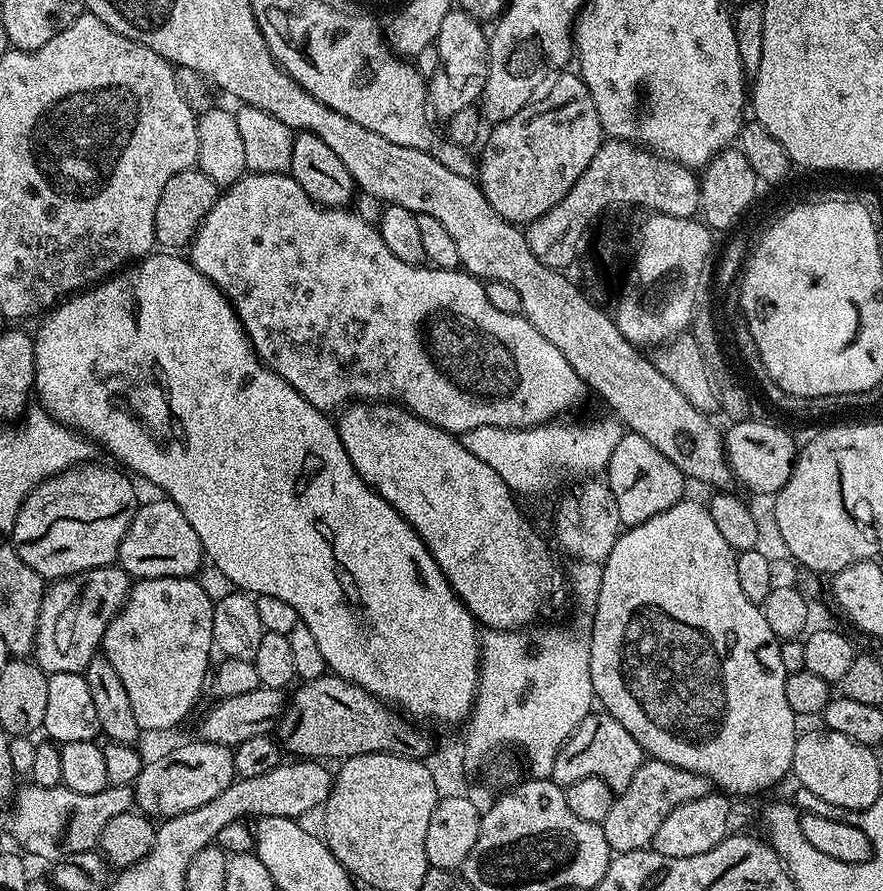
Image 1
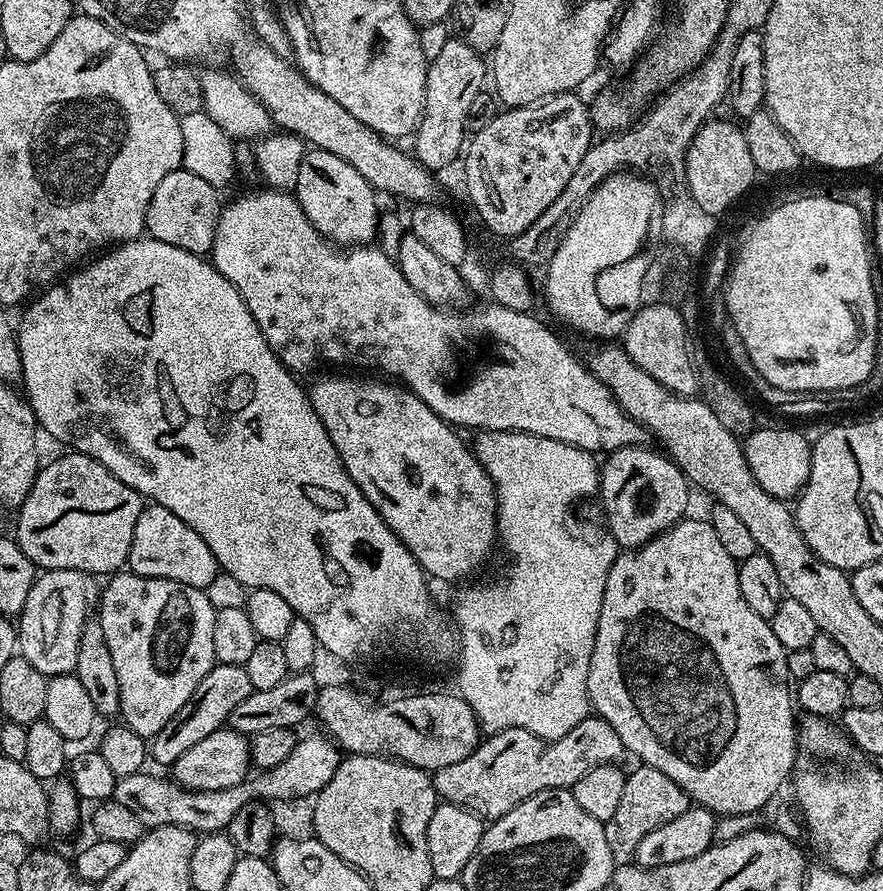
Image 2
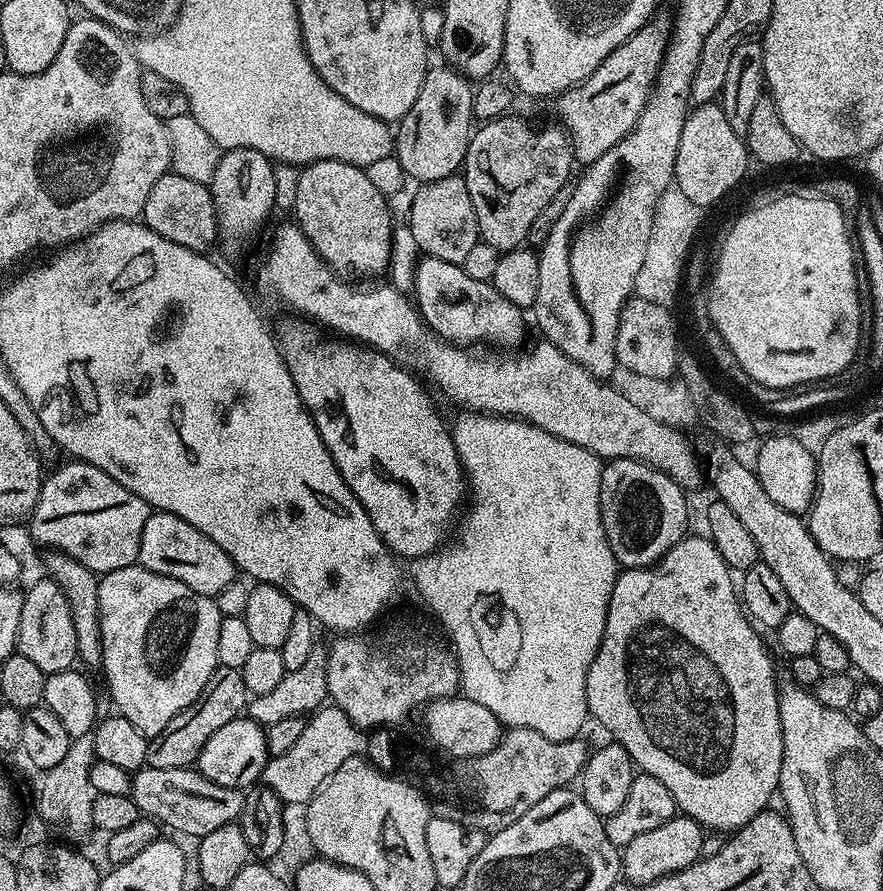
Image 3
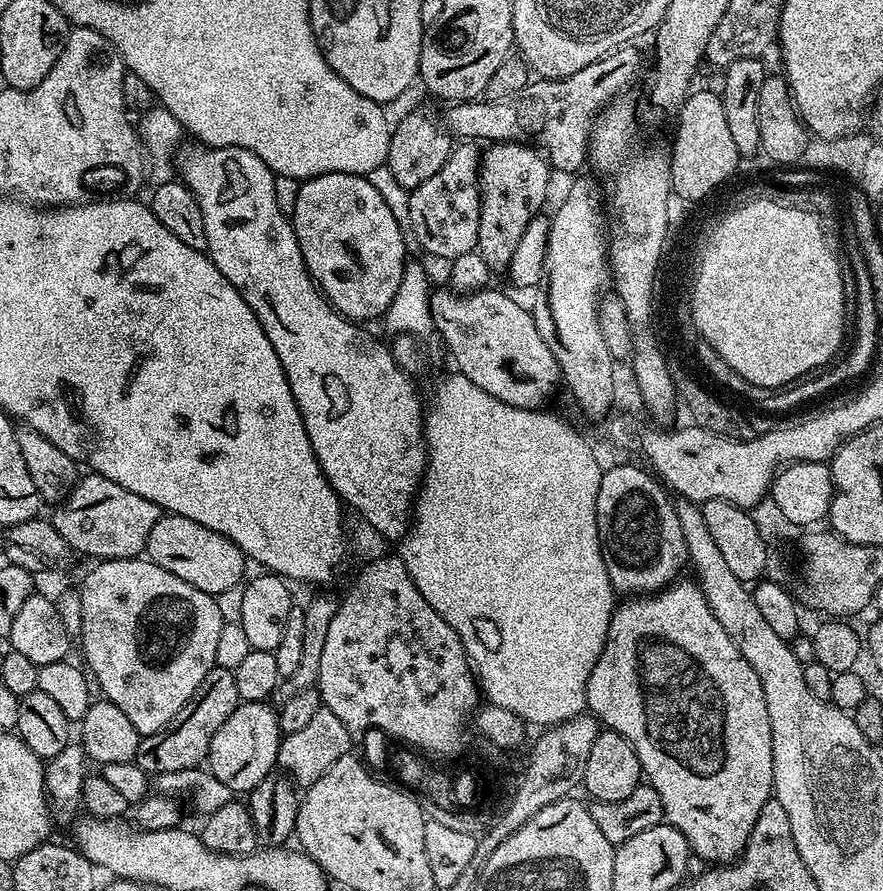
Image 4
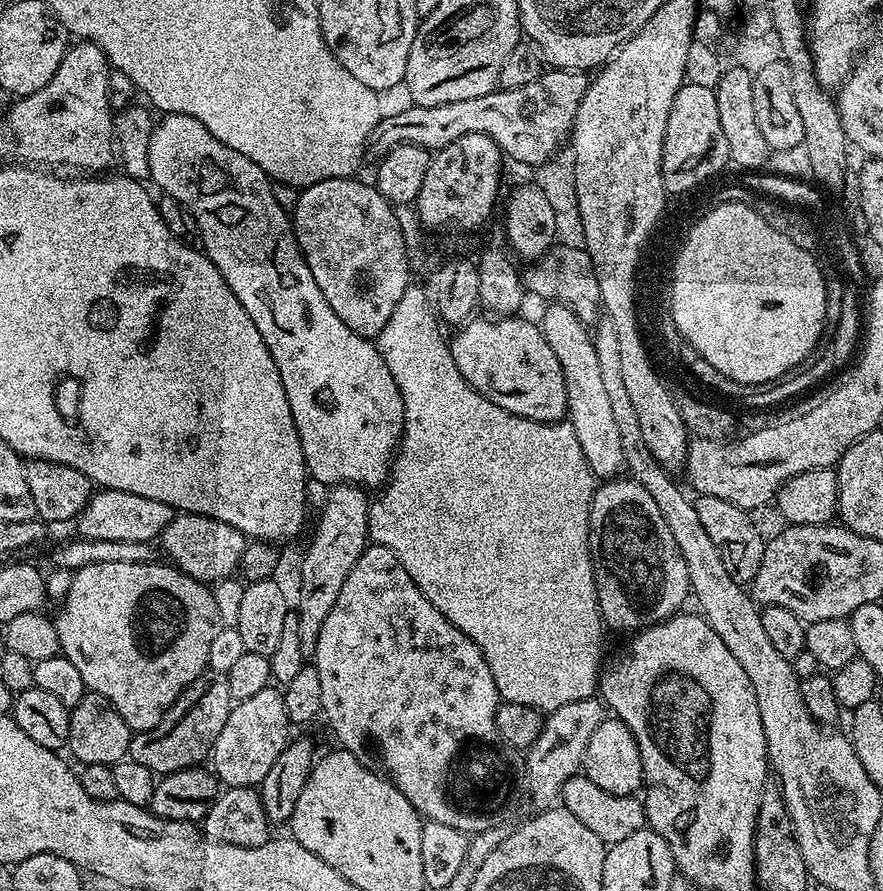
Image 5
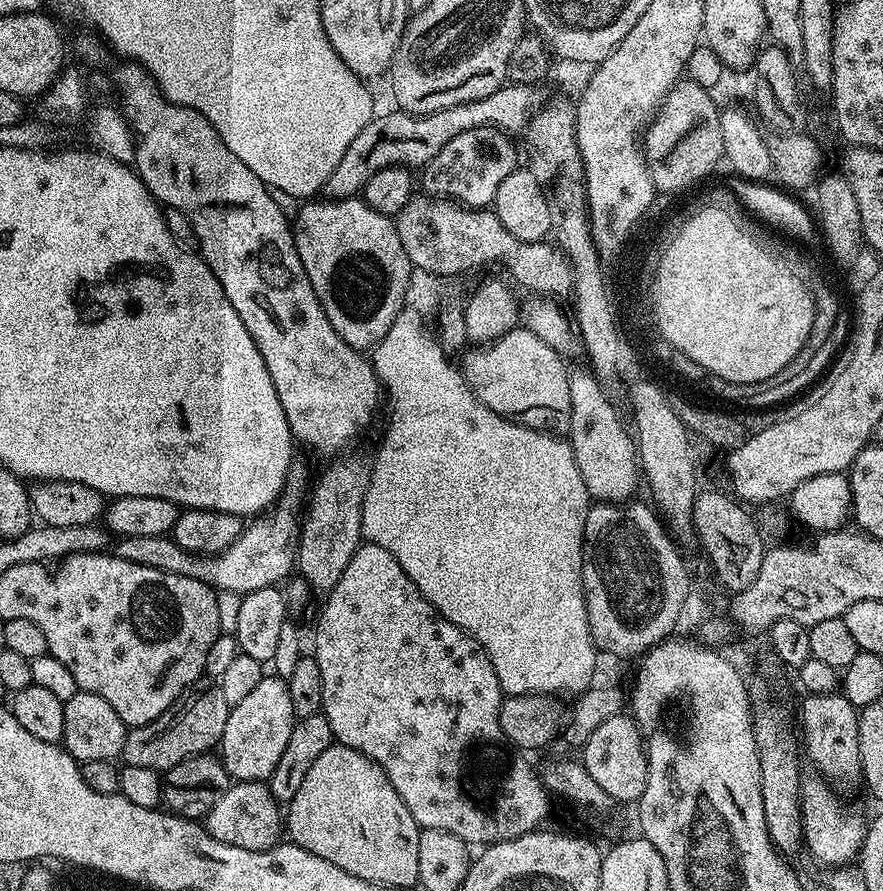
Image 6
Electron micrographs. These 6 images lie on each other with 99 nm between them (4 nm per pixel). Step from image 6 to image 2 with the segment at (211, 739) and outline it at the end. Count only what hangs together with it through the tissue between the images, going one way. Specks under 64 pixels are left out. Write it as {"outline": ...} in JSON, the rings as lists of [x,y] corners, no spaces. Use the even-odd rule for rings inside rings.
{"outline":[[[217,662],[210,670],[210,674],[202,678],[198,690],[194,690],[192,700],[186,702],[186,706],[182,706],[182,710],[178,710],[178,714],[174,714],[174,718],[170,718],[170,722],[166,722],[166,726],[162,726],[162,730],[158,730],[156,736],[151,737],[151,759],[153,761],[156,759],[164,766],[178,762],[178,758],[182,758],[182,754],[186,754],[190,746],[202,742],[202,738],[210,738],[210,734],[225,727],[230,714],[234,714],[234,706],[238,706],[238,702],[246,702],[246,698],[253,691],[243,664]]]}

